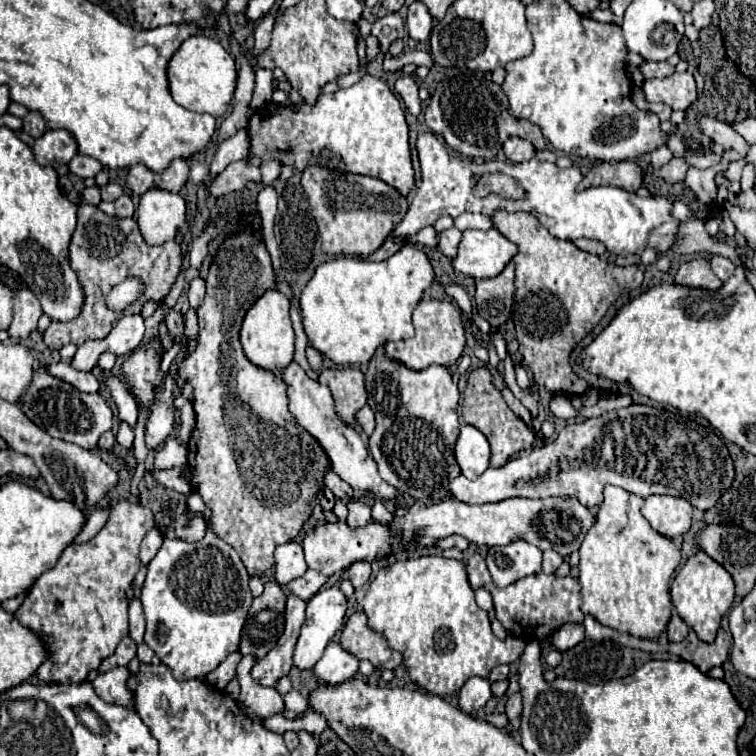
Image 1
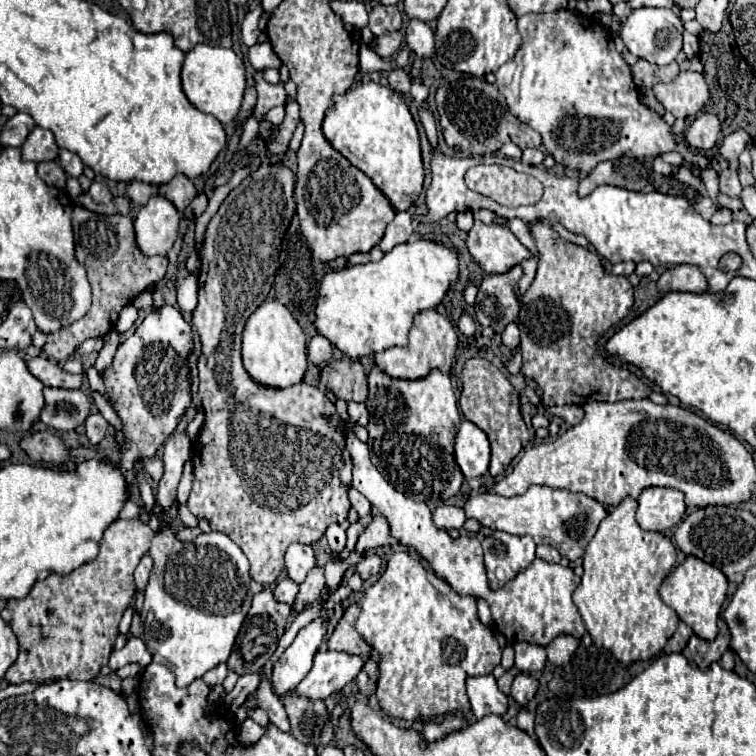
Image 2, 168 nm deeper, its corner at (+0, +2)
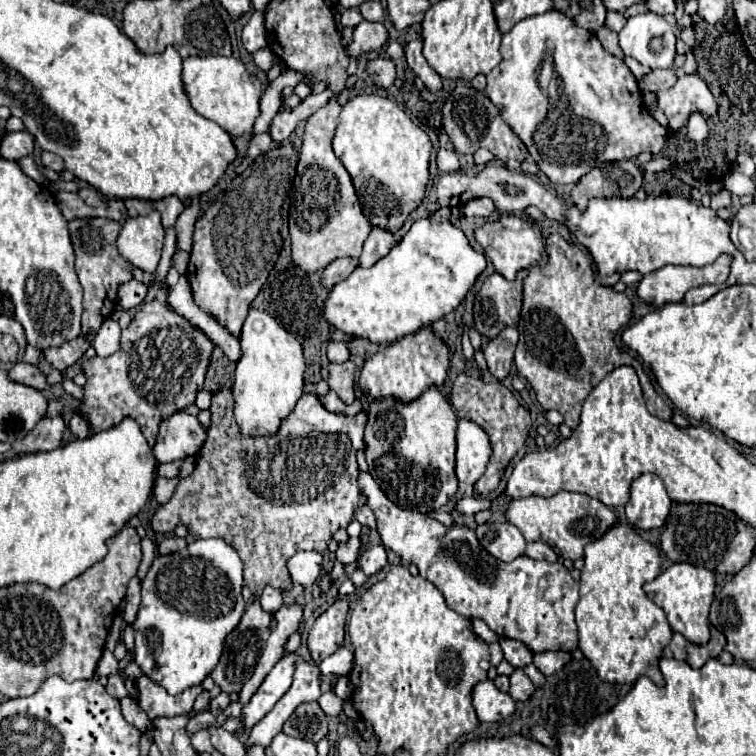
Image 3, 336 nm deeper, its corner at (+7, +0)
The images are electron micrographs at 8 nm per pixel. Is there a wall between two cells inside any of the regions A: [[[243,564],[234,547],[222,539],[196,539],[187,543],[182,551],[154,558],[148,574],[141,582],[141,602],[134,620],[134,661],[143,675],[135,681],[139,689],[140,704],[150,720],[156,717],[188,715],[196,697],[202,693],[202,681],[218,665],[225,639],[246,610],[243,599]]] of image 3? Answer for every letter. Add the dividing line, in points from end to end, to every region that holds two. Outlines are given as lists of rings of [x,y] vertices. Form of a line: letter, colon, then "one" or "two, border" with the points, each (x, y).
A: two, border (143, 675), (145, 674), (170, 694), (177, 694), (190, 686), (200, 686)

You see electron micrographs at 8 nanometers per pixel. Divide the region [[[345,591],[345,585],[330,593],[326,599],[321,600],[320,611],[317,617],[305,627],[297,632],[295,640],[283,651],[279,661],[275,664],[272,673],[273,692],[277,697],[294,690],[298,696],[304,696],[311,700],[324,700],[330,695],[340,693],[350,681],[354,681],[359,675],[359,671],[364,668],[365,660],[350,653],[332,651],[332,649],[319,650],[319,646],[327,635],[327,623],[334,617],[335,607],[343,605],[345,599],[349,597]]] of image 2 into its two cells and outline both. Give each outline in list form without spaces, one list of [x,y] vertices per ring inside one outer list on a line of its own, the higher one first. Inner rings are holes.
[[[340,585],[339,588],[330,593],[326,599],[321,600],[320,611],[318,611],[317,617],[311,621],[305,627],[302,627],[300,631],[297,632],[295,640],[283,651],[279,657],[279,661],[275,664],[272,673],[272,686],[273,692],[277,697],[281,696],[289,691],[294,690],[294,688],[301,683],[301,680],[306,677],[307,673],[313,668],[313,660],[316,653],[319,650],[319,646],[327,635],[327,623],[329,623],[331,617],[334,617],[337,612],[335,612],[335,607],[337,605],[343,605],[345,599],[349,597],[349,593],[345,591],[345,585]]]
[[[332,649],[319,651],[313,660],[313,668],[294,688],[294,693],[311,700],[324,700],[354,681],[364,664],[365,660],[357,655]]]

